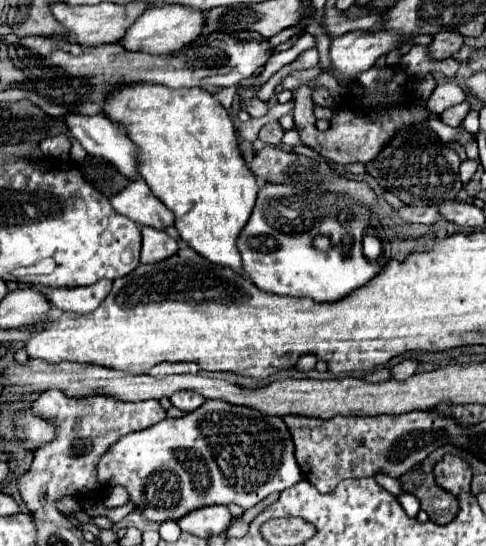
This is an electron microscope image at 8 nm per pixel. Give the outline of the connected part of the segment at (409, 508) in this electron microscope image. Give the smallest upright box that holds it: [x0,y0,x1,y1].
[396,494,420,518]

